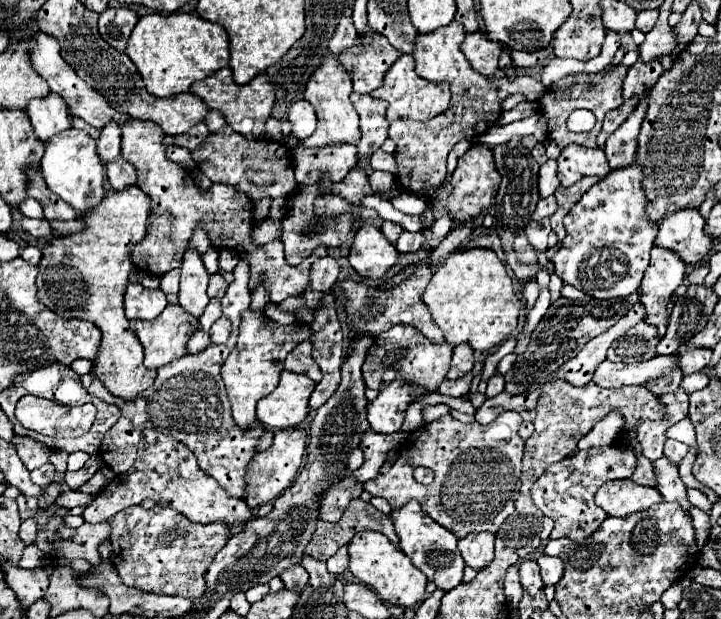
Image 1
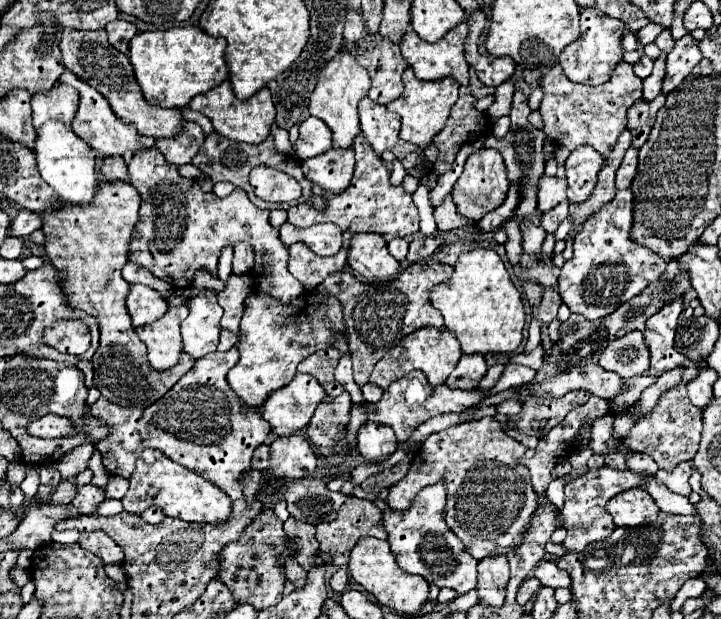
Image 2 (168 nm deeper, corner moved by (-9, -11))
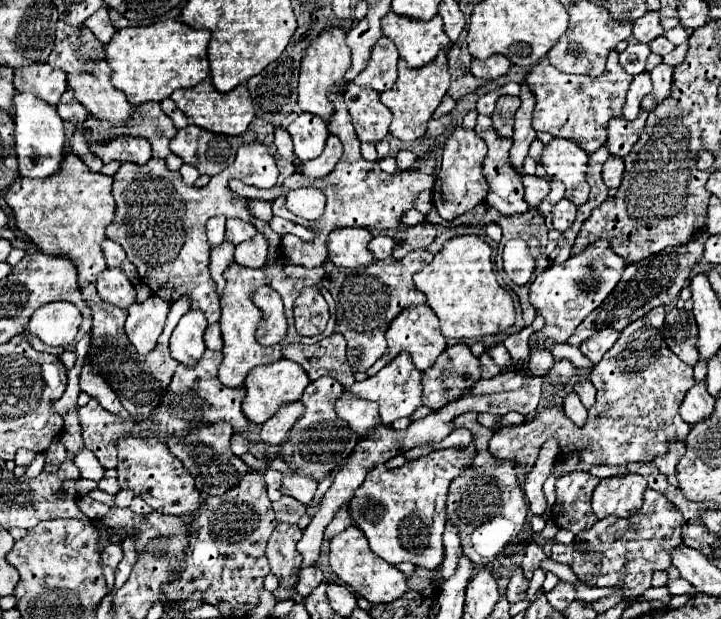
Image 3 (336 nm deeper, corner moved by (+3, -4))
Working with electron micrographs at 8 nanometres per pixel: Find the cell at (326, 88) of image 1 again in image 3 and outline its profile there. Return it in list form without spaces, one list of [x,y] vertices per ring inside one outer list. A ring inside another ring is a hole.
[[[342,27],[324,29],[306,49],[300,63],[300,81],[298,81],[298,105],[302,111],[322,117],[324,121],[332,117],[332,103],[328,101],[328,89],[336,83],[342,83],[346,69],[350,67],[350,47],[346,45],[346,31]]]

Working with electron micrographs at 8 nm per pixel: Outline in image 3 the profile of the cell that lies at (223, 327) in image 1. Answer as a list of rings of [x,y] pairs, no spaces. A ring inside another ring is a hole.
[[[208,325],[204,331],[204,343],[206,349],[220,351],[222,349],[222,335],[220,335],[220,325]]]

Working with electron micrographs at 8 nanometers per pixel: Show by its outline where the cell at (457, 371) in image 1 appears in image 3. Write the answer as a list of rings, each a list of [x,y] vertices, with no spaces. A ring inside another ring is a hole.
[[[456,343],[446,347],[436,363],[422,371],[422,405],[436,411],[442,409],[446,403],[460,399],[466,391],[474,387],[474,383],[480,379],[480,361],[472,355],[470,347],[466,343]]]

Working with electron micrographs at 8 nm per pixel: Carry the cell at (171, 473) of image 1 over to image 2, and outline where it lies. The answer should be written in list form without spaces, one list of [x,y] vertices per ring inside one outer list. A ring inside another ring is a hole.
[[[148,448],[136,460],[136,470],[130,478],[130,488],[122,498],[122,506],[130,514],[142,514],[150,506],[158,506],[166,516],[180,518],[186,522],[206,522],[224,524],[232,516],[232,500],[220,488],[202,480],[194,470],[174,462],[164,452]]]

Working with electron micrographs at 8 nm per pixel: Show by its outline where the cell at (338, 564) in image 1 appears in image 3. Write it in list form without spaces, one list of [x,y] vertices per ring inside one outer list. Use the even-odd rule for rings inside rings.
[[[312,565],[312,567],[306,567],[306,569],[300,569],[298,573],[298,583],[296,583],[296,591],[302,595],[302,597],[308,597],[312,593],[312,589],[324,579],[324,573]]]

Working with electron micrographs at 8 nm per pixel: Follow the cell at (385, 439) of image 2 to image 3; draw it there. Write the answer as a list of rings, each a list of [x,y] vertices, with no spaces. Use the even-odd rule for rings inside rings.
[[[348,389],[342,391],[342,395],[336,399],[334,407],[336,407],[336,415],[340,419],[344,419],[360,437],[364,433],[372,431],[372,427],[376,427],[380,423],[378,405],[352,395]]]

